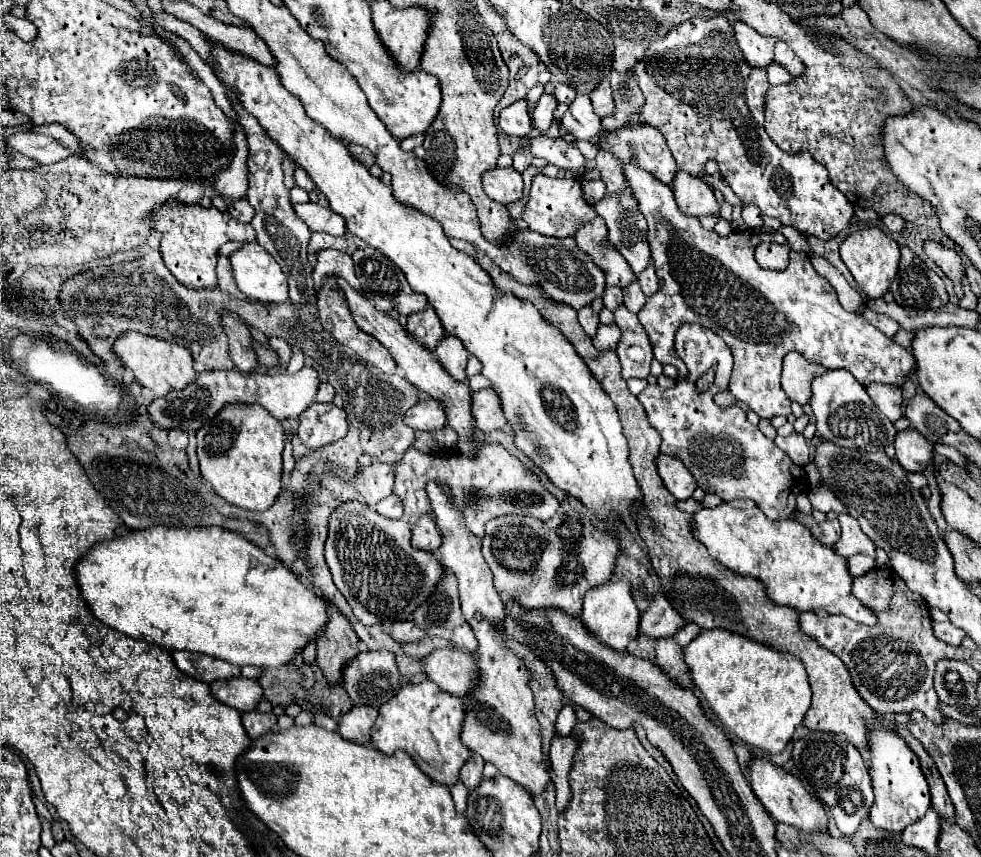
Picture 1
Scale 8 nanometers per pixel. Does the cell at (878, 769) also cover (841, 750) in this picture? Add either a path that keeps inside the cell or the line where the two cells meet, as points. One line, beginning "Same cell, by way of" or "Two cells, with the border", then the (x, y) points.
Two cells, with the border (865, 755), (872, 790), (874, 791), (874, 801), (871, 805), (870, 818)

